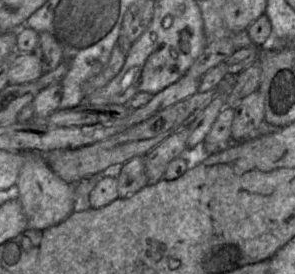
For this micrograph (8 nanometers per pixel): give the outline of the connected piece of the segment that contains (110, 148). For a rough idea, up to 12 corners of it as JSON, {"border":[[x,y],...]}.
{"border":[[237,75],[122,133],[44,159],[71,185],[145,157],[189,126]]}

